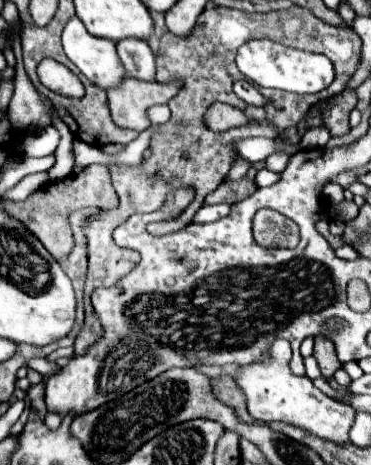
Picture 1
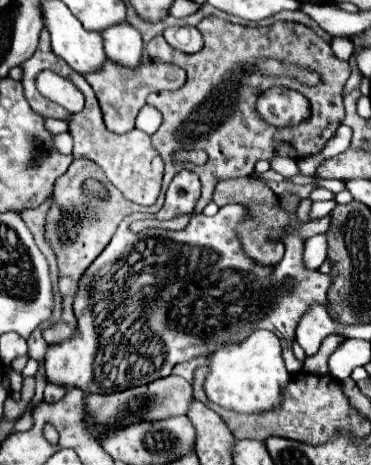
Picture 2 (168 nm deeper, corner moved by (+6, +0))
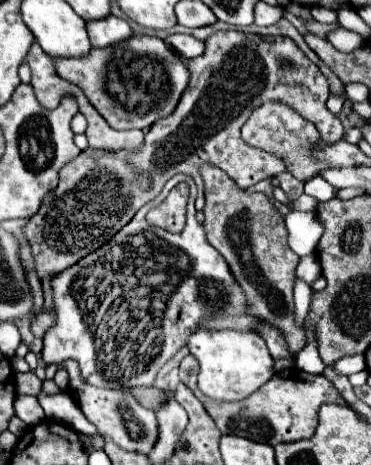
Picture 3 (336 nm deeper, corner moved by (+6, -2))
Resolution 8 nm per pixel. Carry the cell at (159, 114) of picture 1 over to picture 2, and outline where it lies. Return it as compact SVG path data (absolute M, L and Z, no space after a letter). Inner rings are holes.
M146 105L146 107L138 113L138 117L136 117L136 129L144 131L144 133L148 133L148 135L152 135L152 133L160 127L160 123L162 123L162 115L160 115L160 111L158 111L156 107L152 107L152 105Z

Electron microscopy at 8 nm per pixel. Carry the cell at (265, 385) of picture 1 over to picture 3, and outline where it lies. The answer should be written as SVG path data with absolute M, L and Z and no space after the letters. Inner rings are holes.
M200 327L192 331L192 335L186 341L186 347L200 363L200 375L198 375L200 391L216 401L246 399L274 375L272 357L268 353L266 341L254 331L238 331L238 329L206 331Z

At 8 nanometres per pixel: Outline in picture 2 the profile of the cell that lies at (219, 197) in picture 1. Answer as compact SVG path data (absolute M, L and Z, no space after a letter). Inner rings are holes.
M240 177L240 179L228 179L228 181L220 181L214 189L214 203L218 207L224 207L228 203L244 203L246 207L250 207L250 219L238 229L240 237L242 237L242 243L244 243L244 249L246 253L256 259L258 263L264 263L264 265L276 265L282 255L284 255L284 245L278 243L278 237L280 233L284 231L284 227L288 227L290 223L296 227L298 235L304 235L306 239L316 235L316 233L326 233L328 227L330 227L330 215L322 217L322 219L316 219L316 221L308 221L308 223L298 223L296 217L288 217L282 209L278 209L278 203L276 203L276 195L272 193L272 189L260 181L260 179L250 179L250 177Z

